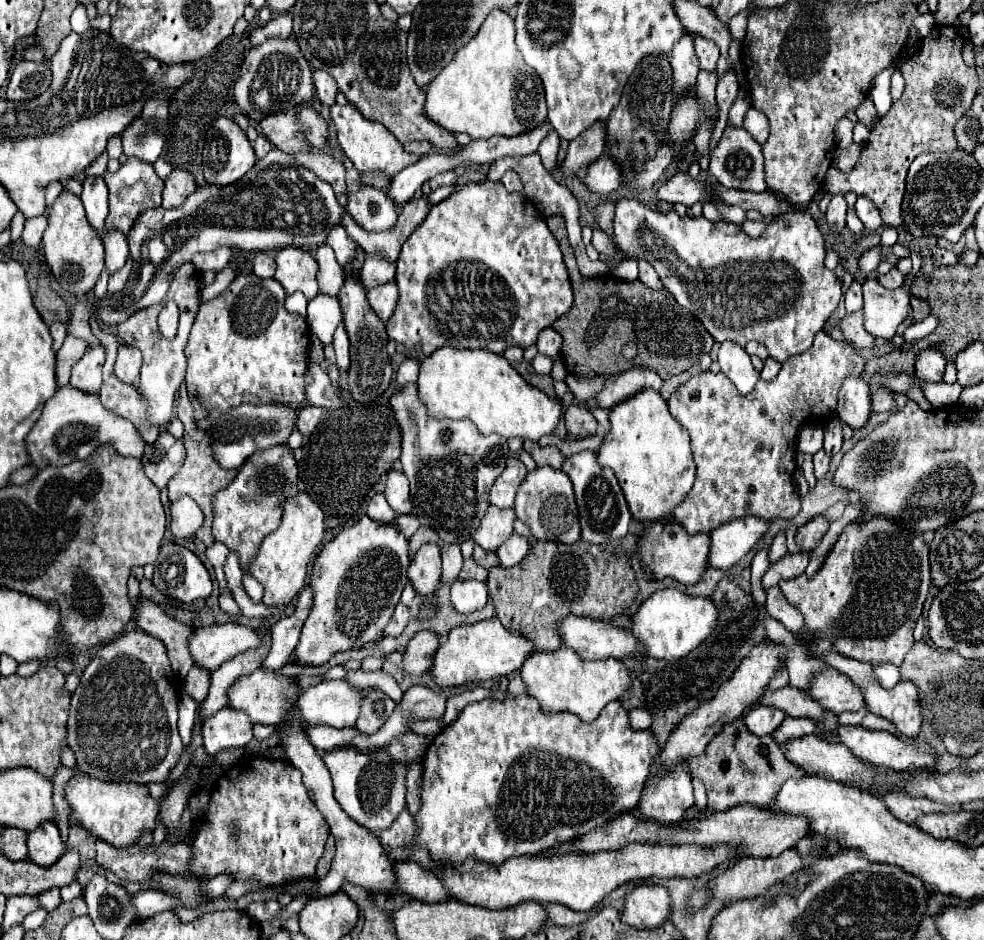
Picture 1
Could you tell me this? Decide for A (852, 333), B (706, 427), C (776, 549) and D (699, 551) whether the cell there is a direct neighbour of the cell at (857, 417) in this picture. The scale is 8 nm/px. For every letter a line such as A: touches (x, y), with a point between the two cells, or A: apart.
A: apart
B: touches (839, 390)
C: apart
D: apart

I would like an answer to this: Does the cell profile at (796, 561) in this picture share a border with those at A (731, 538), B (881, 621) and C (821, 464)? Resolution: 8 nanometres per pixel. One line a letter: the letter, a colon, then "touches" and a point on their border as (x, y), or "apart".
A: apart
B: touches (790, 578)
C: apart

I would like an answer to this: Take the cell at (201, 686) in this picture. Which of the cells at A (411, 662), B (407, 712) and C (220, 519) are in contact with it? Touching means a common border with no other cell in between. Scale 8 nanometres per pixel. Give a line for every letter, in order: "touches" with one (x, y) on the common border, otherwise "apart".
A: apart
B: apart
C: apart

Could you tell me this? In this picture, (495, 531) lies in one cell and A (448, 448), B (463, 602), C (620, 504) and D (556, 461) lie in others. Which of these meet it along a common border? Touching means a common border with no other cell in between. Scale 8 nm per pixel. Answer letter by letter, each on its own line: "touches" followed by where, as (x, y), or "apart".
A: touches (479, 522)
B: apart
C: apart
D: apart

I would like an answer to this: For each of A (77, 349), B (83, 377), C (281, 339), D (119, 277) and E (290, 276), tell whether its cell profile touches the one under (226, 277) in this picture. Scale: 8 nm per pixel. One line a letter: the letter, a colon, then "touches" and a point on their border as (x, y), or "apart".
A: apart
B: apart
C: touches (223, 292)
D: apart
E: apart

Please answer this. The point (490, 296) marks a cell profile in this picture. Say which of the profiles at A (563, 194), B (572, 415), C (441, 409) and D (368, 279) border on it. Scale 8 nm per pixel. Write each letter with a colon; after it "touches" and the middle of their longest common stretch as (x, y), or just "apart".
A: touches (533, 204)
B: apart
C: touches (465, 348)
D: touches (395, 271)

